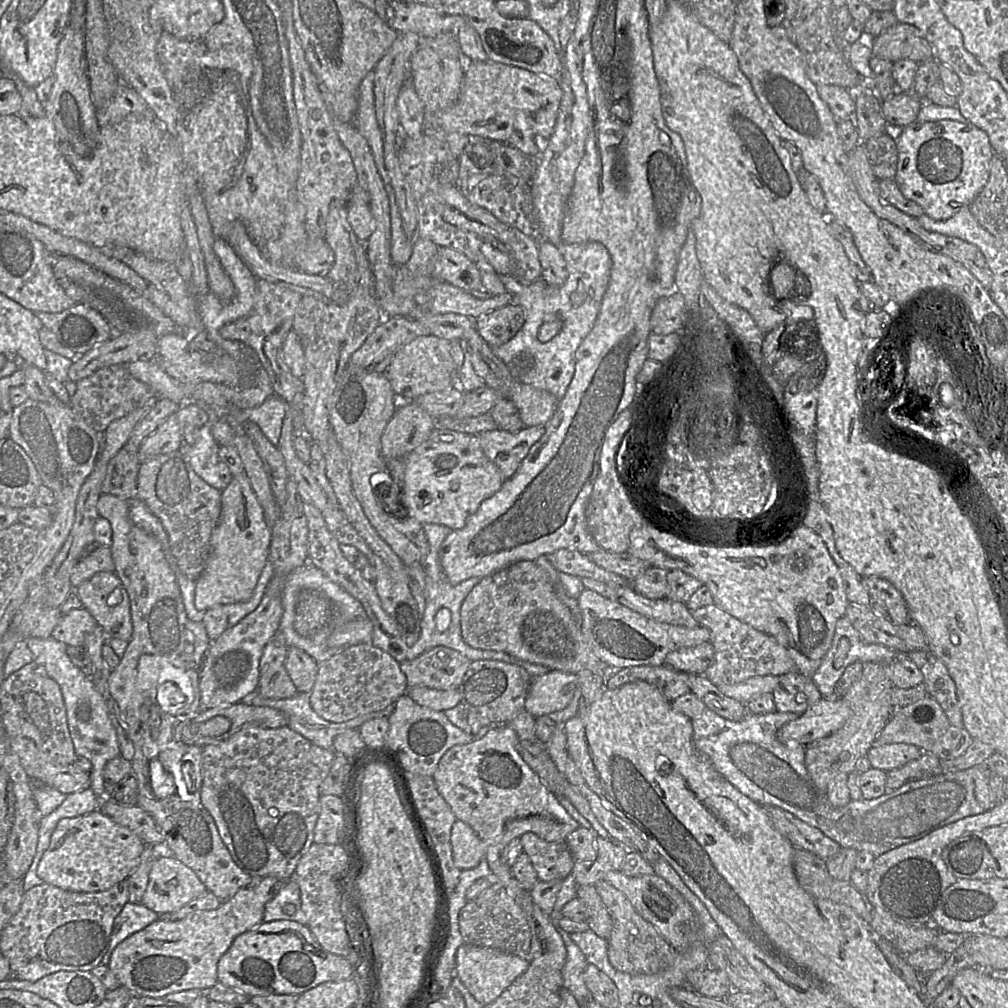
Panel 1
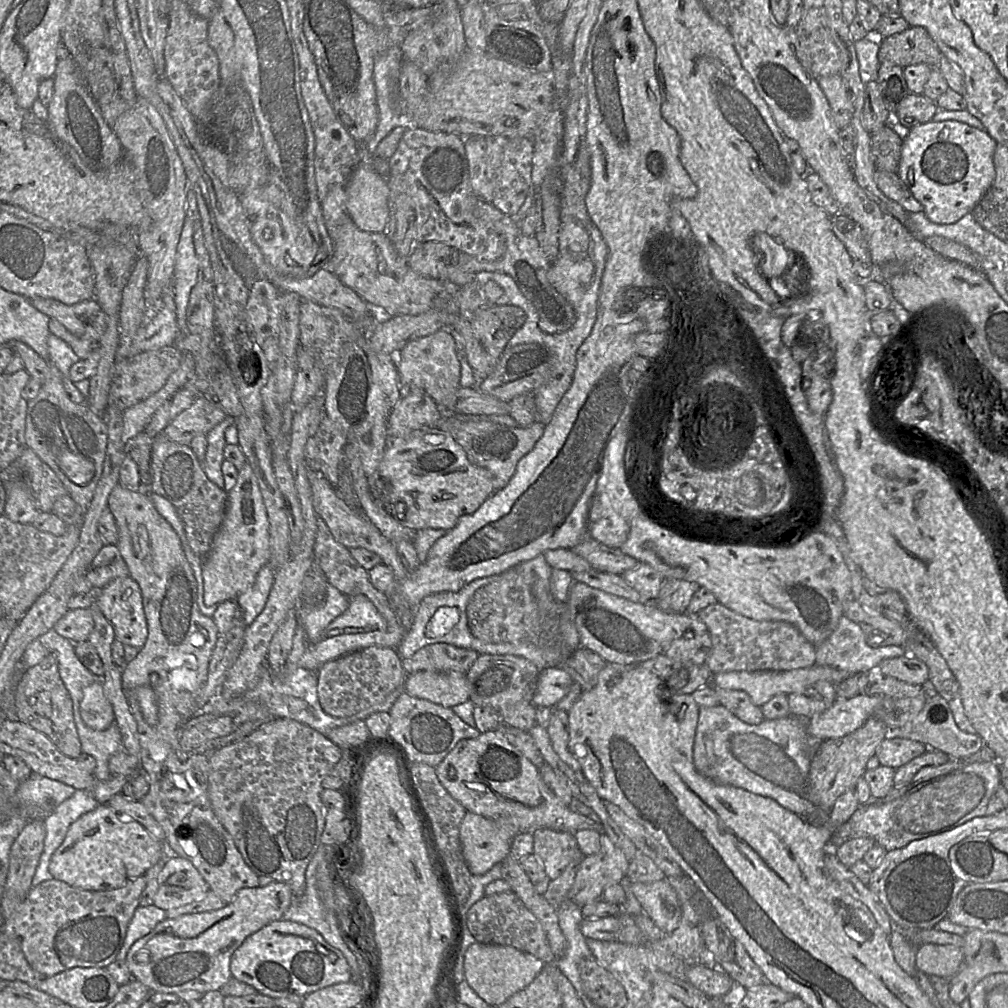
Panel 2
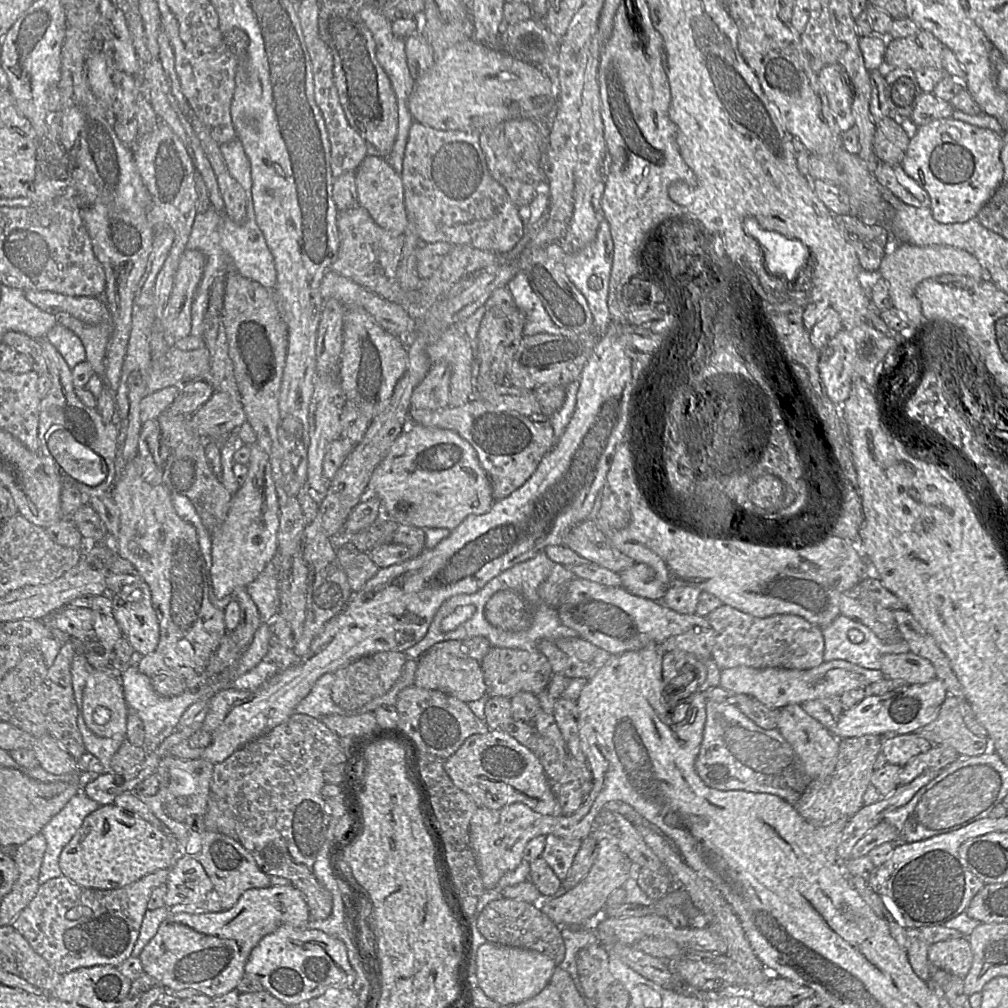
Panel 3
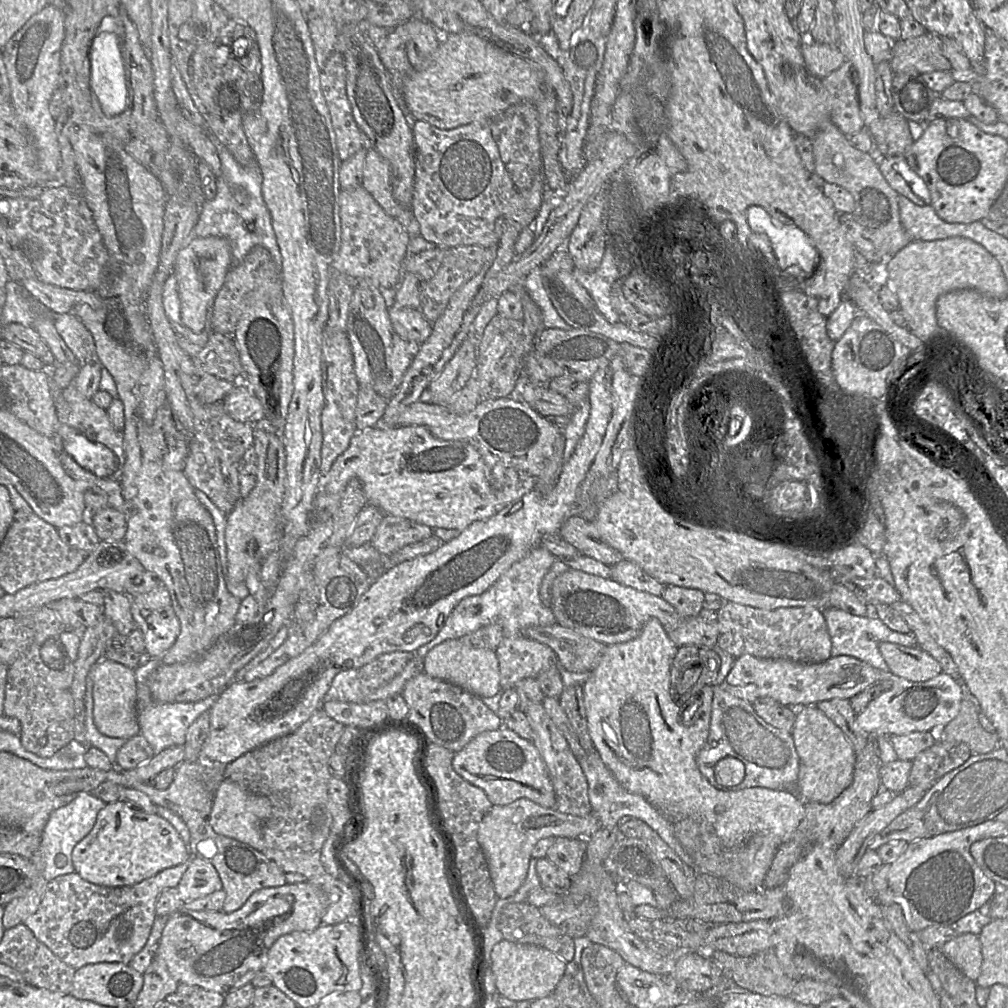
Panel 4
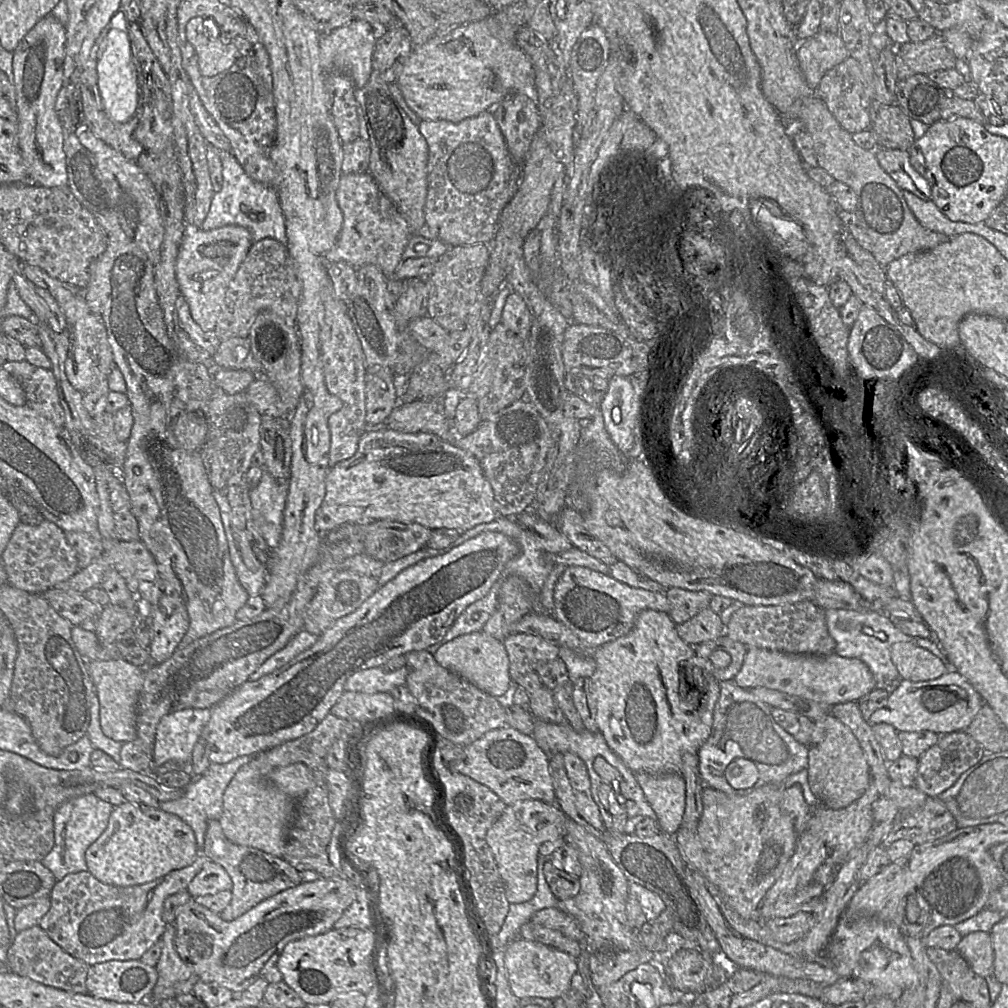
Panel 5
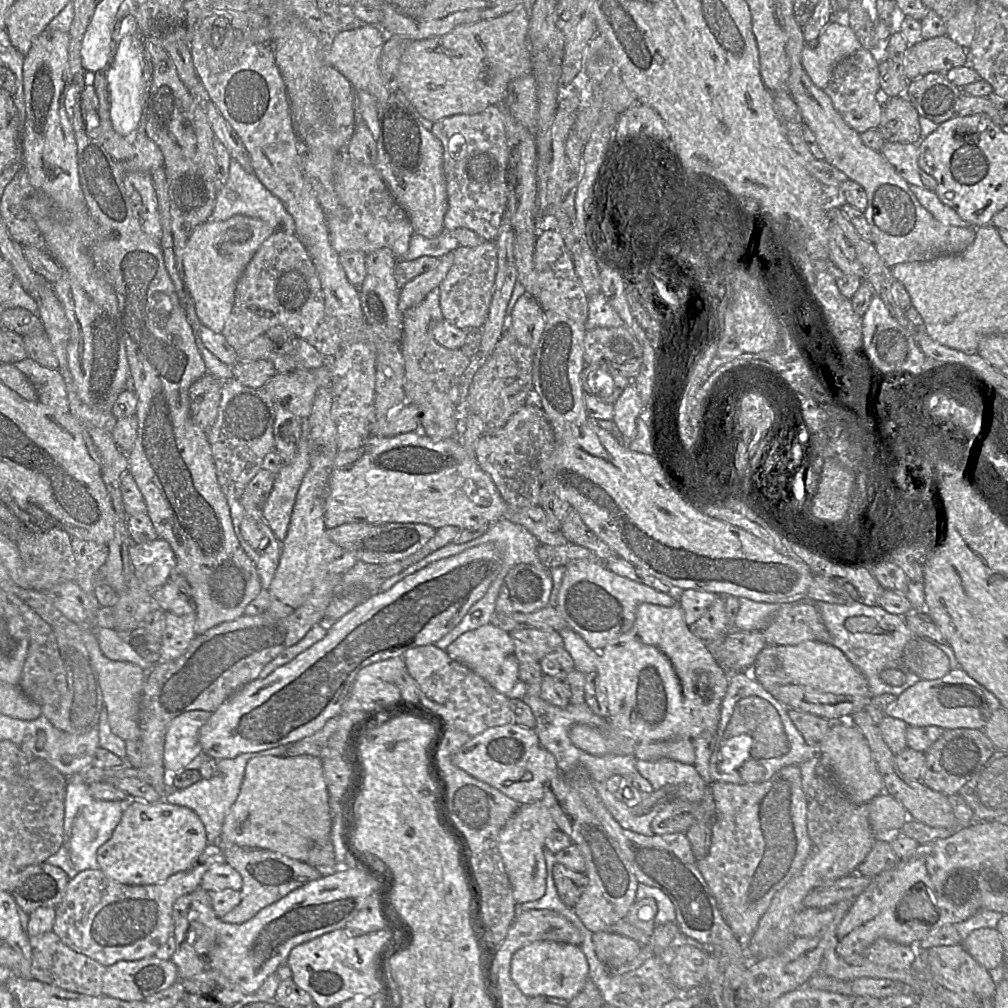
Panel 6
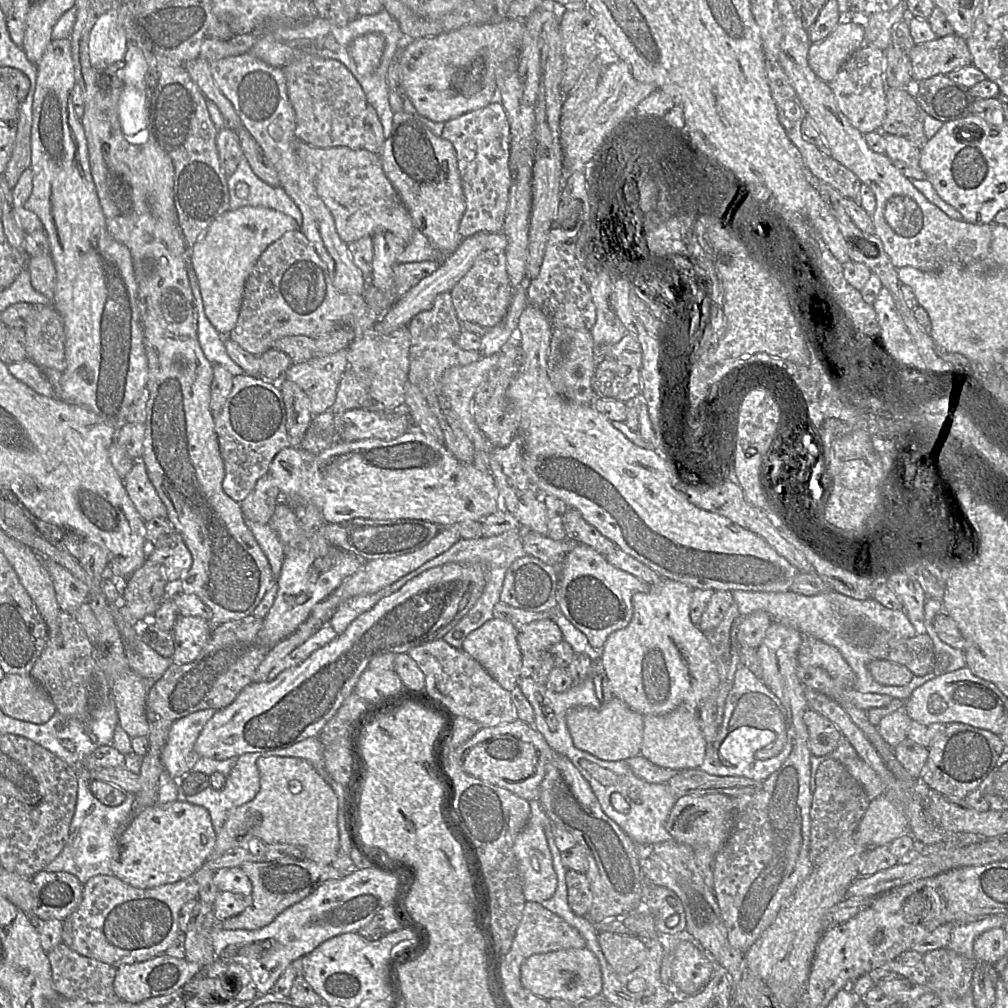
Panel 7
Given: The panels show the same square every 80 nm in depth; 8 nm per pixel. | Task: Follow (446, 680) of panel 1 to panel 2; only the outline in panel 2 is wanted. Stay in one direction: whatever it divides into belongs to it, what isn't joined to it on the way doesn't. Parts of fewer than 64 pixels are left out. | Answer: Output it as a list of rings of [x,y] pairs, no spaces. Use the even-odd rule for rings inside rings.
[[[447,643],[426,645],[411,657],[402,660],[406,675],[419,671],[448,672],[466,674],[479,653],[472,649],[456,647]]]

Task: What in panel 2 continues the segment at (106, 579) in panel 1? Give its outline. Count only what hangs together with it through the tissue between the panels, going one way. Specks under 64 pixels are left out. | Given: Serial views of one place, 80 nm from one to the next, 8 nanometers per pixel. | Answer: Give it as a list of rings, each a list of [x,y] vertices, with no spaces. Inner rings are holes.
[[[130,577],[117,578],[95,593],[94,604],[112,624],[116,640],[141,649],[148,626],[138,583]]]

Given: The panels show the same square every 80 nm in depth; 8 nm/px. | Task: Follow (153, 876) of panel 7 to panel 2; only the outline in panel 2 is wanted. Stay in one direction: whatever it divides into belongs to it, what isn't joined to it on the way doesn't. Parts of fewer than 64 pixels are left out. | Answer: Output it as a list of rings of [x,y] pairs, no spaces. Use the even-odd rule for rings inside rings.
[[[102,804],[70,826],[63,843],[51,857],[49,871],[53,879],[83,890],[116,889],[164,860],[164,847],[165,842],[154,838],[139,822]]]

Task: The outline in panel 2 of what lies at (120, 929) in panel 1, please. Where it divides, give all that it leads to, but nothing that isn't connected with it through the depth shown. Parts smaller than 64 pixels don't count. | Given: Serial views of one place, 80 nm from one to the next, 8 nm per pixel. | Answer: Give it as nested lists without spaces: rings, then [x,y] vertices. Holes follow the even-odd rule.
[[[154,905],[139,906],[128,925],[124,945],[117,960],[125,960],[129,948],[140,938],[149,934],[154,927],[166,919],[166,911]]]

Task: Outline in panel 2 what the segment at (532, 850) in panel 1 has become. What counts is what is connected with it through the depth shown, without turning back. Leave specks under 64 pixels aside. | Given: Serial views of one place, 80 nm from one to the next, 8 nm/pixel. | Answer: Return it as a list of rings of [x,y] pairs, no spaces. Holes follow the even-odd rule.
[[[537,829],[532,832],[532,835],[531,855],[542,863],[551,880],[560,876],[572,862],[582,859],[574,833]]]

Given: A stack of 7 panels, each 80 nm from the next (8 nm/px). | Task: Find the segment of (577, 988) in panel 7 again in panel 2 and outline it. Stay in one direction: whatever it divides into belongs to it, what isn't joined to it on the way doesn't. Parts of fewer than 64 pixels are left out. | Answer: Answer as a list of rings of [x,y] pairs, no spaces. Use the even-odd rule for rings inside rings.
[[[476,941],[463,954],[463,972],[467,983],[480,998],[494,1007],[527,987],[544,965],[541,959],[516,948]]]

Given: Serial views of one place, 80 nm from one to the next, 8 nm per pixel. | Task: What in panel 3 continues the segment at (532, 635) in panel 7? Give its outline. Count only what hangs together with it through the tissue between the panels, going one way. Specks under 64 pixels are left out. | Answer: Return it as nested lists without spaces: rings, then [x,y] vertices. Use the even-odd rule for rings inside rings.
[[[491,648],[480,661],[480,665],[487,687],[487,696],[489,697],[502,696],[512,698],[519,692],[531,692],[539,695],[546,689],[554,674],[547,657],[537,648],[527,650]]]

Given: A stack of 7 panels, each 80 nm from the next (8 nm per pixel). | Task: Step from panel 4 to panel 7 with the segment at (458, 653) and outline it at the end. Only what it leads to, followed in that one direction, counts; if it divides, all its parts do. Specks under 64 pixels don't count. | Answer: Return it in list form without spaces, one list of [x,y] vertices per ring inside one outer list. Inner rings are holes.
[[[493,618],[468,634],[461,646],[463,651],[479,662],[509,692],[512,692],[520,681],[520,668],[523,655],[517,642],[517,634],[518,629],[513,624]]]

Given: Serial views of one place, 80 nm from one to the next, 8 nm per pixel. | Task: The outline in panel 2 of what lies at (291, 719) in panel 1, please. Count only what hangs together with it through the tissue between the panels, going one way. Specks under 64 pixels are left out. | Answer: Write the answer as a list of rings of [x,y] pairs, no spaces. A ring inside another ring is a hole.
[[[264,664],[255,687],[245,692],[242,696],[245,699],[264,705],[267,710],[270,711],[272,717],[296,720],[326,735],[328,731],[335,727],[344,726],[358,720],[365,720],[374,713],[389,712],[396,699],[404,691],[404,685],[402,685],[392,691],[380,703],[363,709],[354,715],[347,717],[333,717],[325,713],[319,703],[317,683],[317,671],[299,668],[296,671],[290,671],[289,673],[286,673],[281,669],[278,674],[274,674]]]

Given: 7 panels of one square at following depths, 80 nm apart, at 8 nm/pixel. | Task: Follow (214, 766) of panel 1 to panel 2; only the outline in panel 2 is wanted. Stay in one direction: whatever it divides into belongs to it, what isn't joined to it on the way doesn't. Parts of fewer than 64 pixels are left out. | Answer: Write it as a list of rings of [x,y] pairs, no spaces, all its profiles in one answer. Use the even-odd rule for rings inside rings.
[[[280,717],[262,723],[243,739],[217,748],[208,755],[210,765],[208,796],[215,815],[233,838],[237,849],[250,869],[259,878],[272,878],[279,883],[289,886],[292,890],[293,897],[300,897],[304,894],[306,889],[307,867],[319,847],[322,845],[321,836],[326,823],[326,809],[321,800],[321,793],[323,790],[322,782],[325,776],[339,762],[341,756],[341,749],[334,744],[327,735],[296,720]]]

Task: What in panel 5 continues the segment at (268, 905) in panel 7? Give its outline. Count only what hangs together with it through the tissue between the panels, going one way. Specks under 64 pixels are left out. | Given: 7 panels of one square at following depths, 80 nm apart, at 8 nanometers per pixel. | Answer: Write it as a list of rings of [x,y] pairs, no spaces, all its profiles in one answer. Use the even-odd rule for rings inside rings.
[[[218,820],[208,822],[204,844],[199,852],[209,861],[222,866],[232,880],[231,902],[218,914],[224,921],[235,920],[263,900],[302,883],[300,872],[282,858],[230,842]]]

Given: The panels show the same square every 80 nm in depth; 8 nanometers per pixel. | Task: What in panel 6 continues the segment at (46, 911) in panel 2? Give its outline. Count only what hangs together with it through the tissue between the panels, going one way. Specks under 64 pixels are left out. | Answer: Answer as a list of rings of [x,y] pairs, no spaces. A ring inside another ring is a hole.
[[[210,844],[188,870],[153,885],[125,885],[108,878],[100,870],[84,870],[69,880],[63,899],[55,907],[52,932],[71,950],[105,967],[119,961],[153,957],[159,947],[173,936],[174,902],[199,889],[207,870],[222,863],[225,860],[221,850]]]

